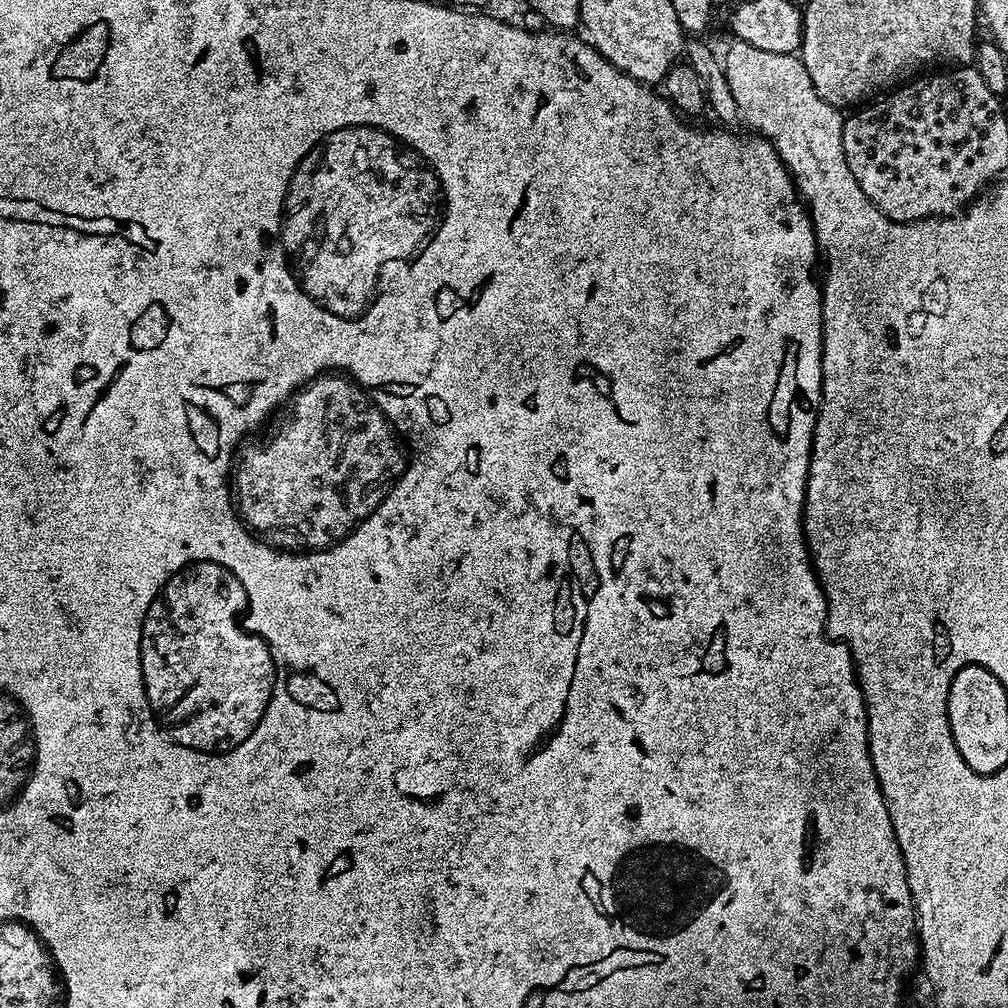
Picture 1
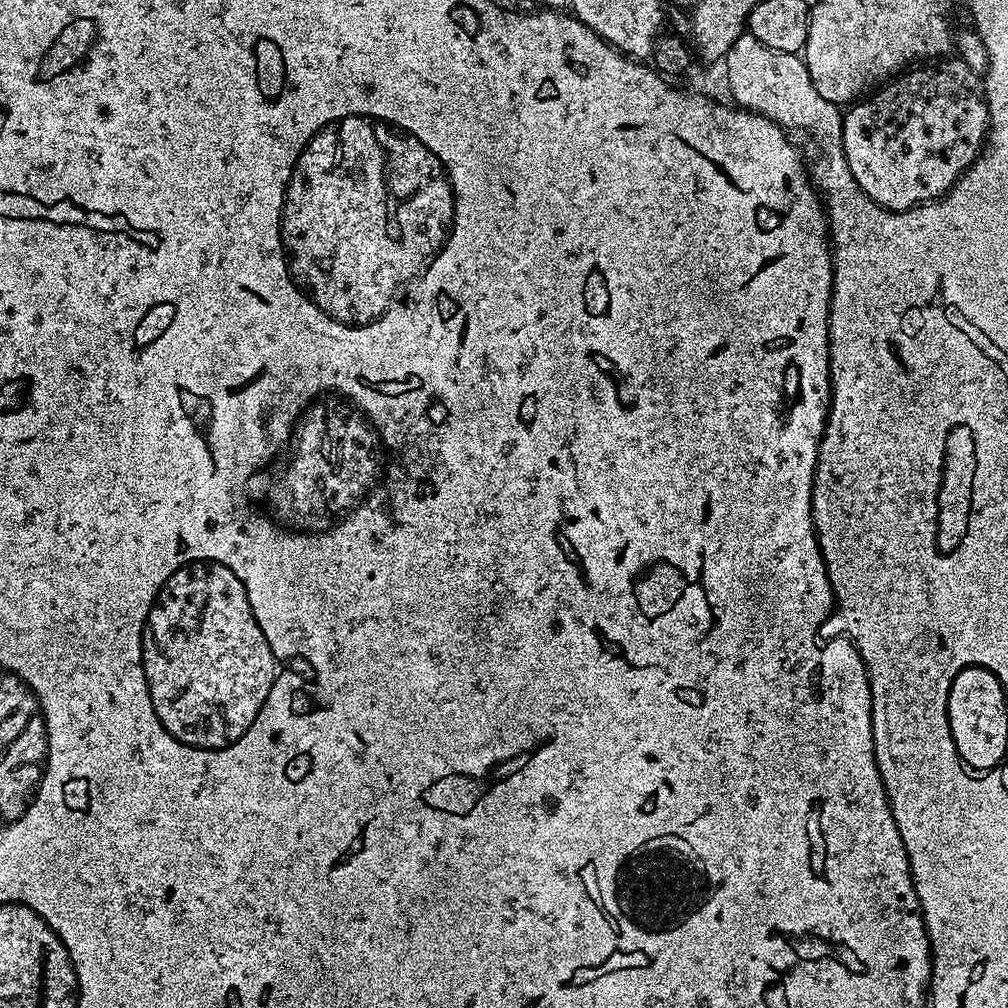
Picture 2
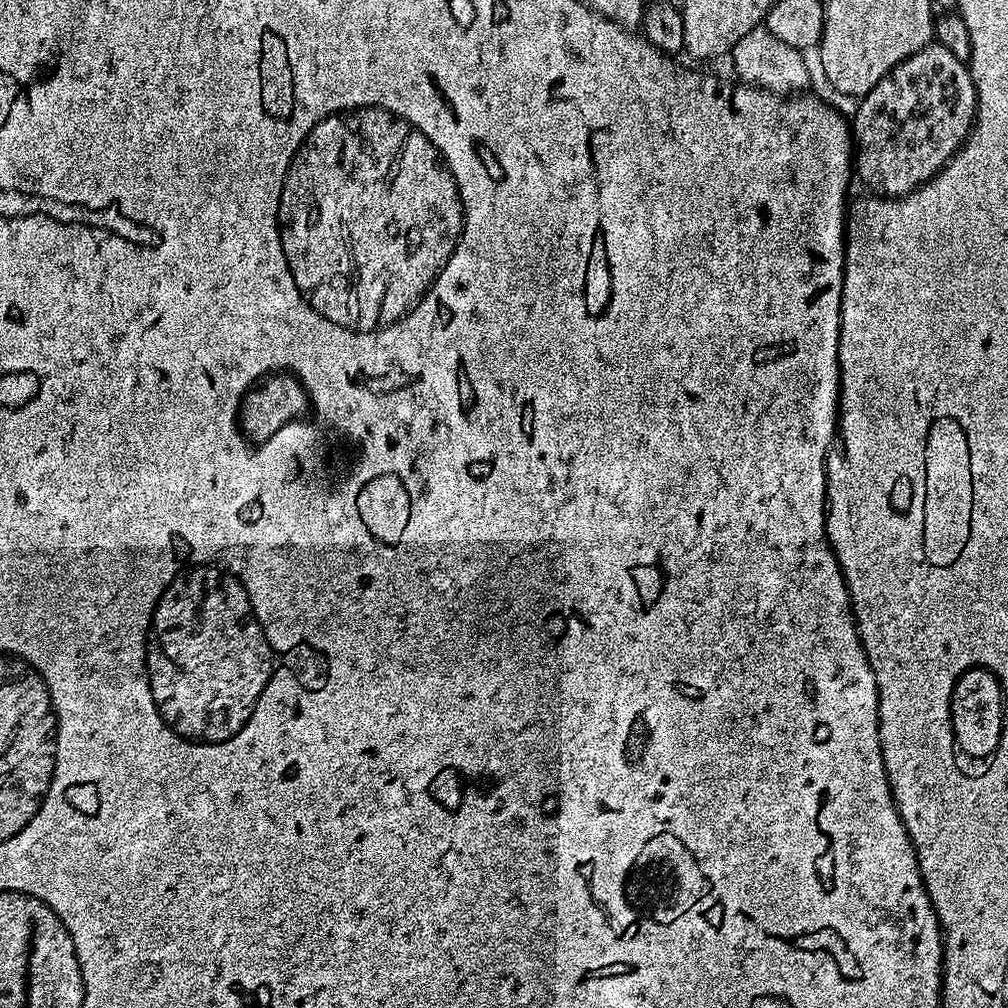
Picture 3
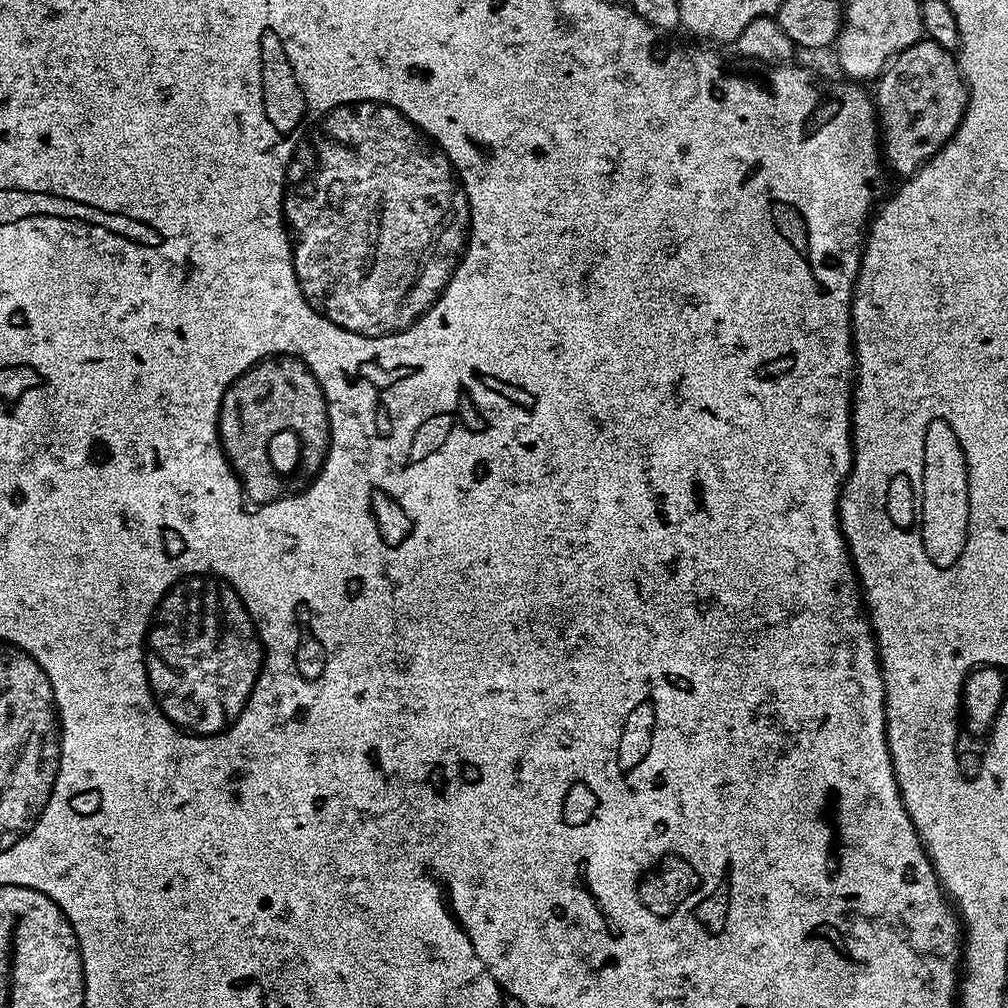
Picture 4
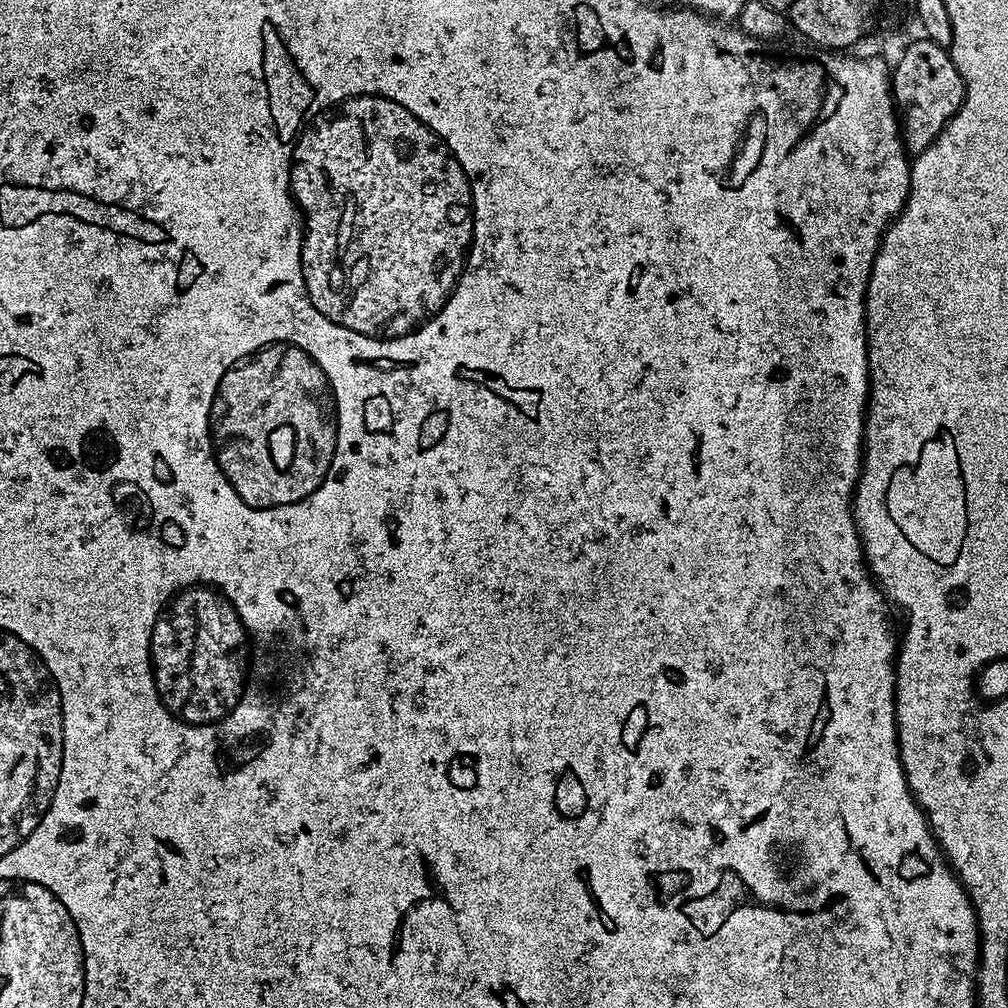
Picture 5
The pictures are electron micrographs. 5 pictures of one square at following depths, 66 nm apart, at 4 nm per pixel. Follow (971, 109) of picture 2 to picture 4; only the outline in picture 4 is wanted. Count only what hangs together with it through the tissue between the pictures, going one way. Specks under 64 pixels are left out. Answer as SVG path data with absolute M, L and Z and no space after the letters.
M921 38L914 46L892 57L888 67L875 81L874 87L883 159L887 167L891 171L893 168L900 178L910 177L923 164L927 164L930 158L934 158L934 154L938 154L938 150L942 150L942 146L946 146L946 142L952 139L968 109L968 85L960 72L957 57L942 46L938 46L938 42Z

